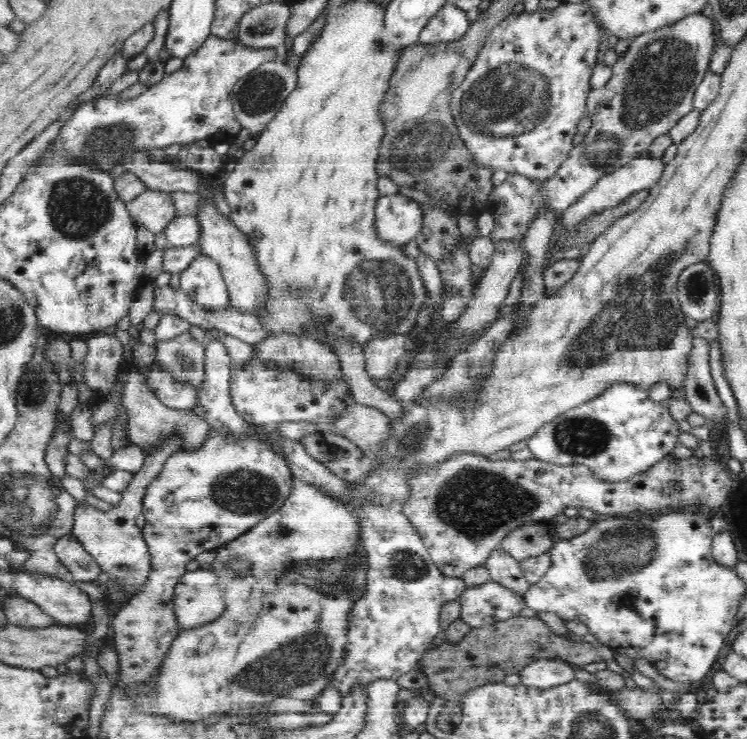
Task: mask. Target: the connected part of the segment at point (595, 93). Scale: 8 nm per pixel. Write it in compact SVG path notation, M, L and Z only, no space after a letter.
M702 13L692 14L676 25L656 30L656 32L644 33L632 39L634 41L628 46L628 50L611 66L612 78L608 80L608 84L604 88L590 91L587 98L587 116L592 125L584 135L581 145L573 150L556 174L542 183L530 180L528 177L510 174L488 194L487 209L492 213L495 222L495 227L490 234L494 246L502 239L523 244L523 236L528 227L540 216L544 214L560 216L582 194L586 194L602 175L607 175L634 158L645 155L655 137L666 134L680 118L695 109L693 98L704 76L709 72L709 62L716 47L712 18L707 18Z

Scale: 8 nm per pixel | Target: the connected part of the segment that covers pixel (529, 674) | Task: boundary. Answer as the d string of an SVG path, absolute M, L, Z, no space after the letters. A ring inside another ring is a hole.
M536 659L520 670L520 683L537 689L551 689L566 685L574 678L574 667L567 662L554 659Z

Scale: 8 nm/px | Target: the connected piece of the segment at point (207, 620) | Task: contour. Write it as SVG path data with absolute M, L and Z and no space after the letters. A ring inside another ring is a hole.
M212 569L185 571L173 591L172 604L179 634L215 623L225 609L216 574Z

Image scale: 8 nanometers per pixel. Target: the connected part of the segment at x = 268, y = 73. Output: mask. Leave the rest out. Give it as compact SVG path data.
M275 60L259 66L247 77L240 78L231 91L231 101L236 120L242 125L242 128L249 130L251 137L254 138L266 128L288 95L296 89L297 84L297 69L289 68L285 62Z

